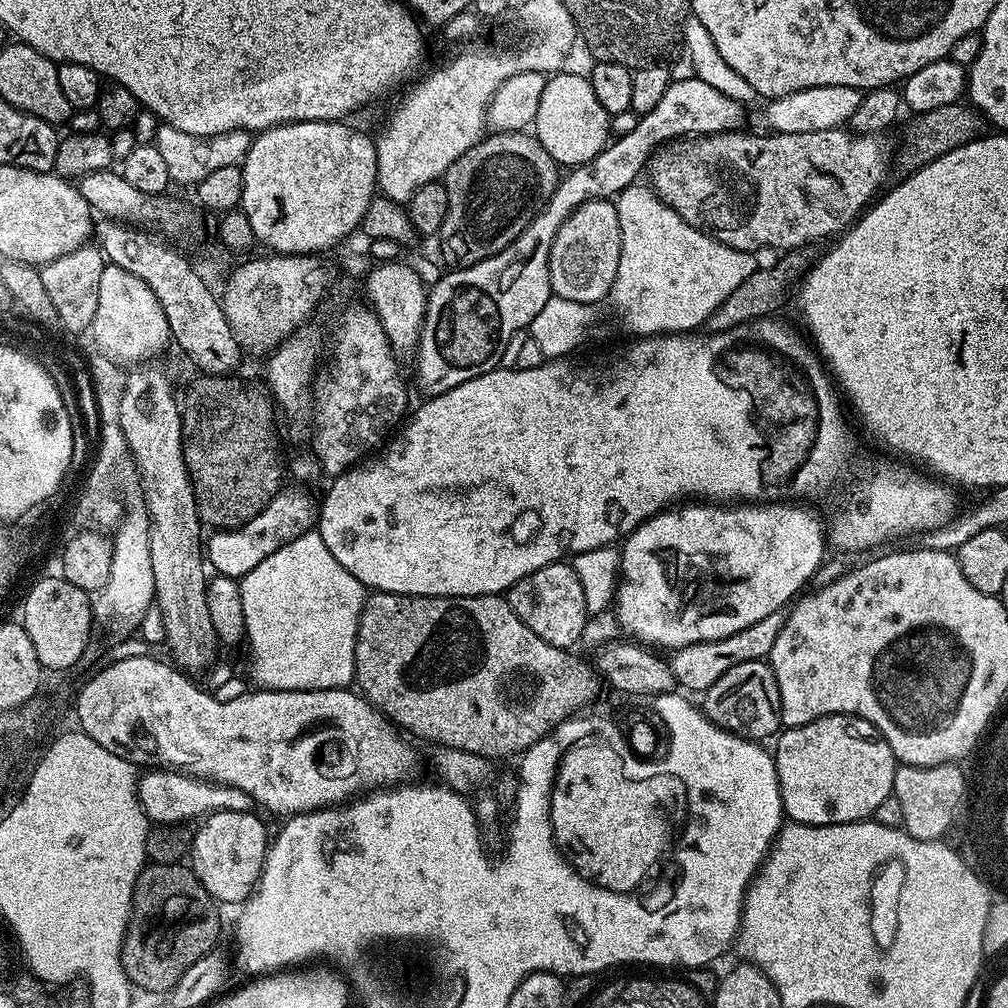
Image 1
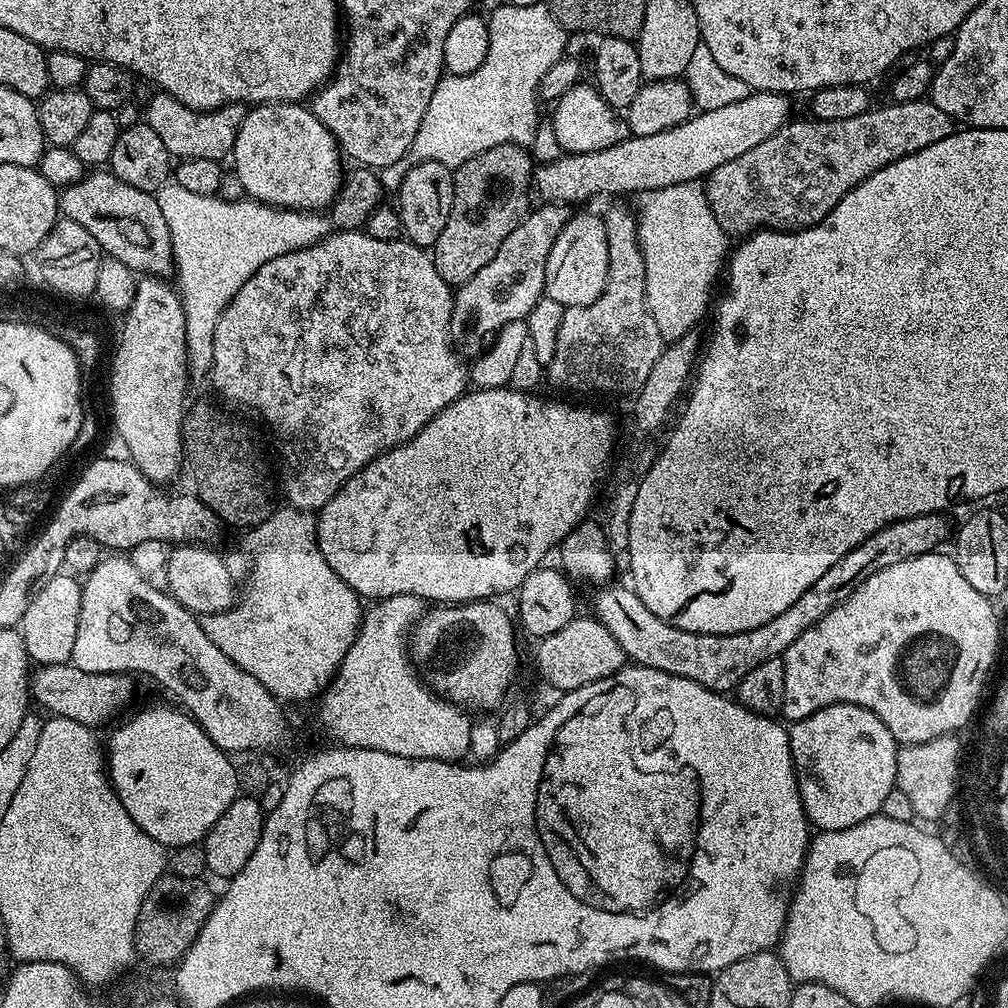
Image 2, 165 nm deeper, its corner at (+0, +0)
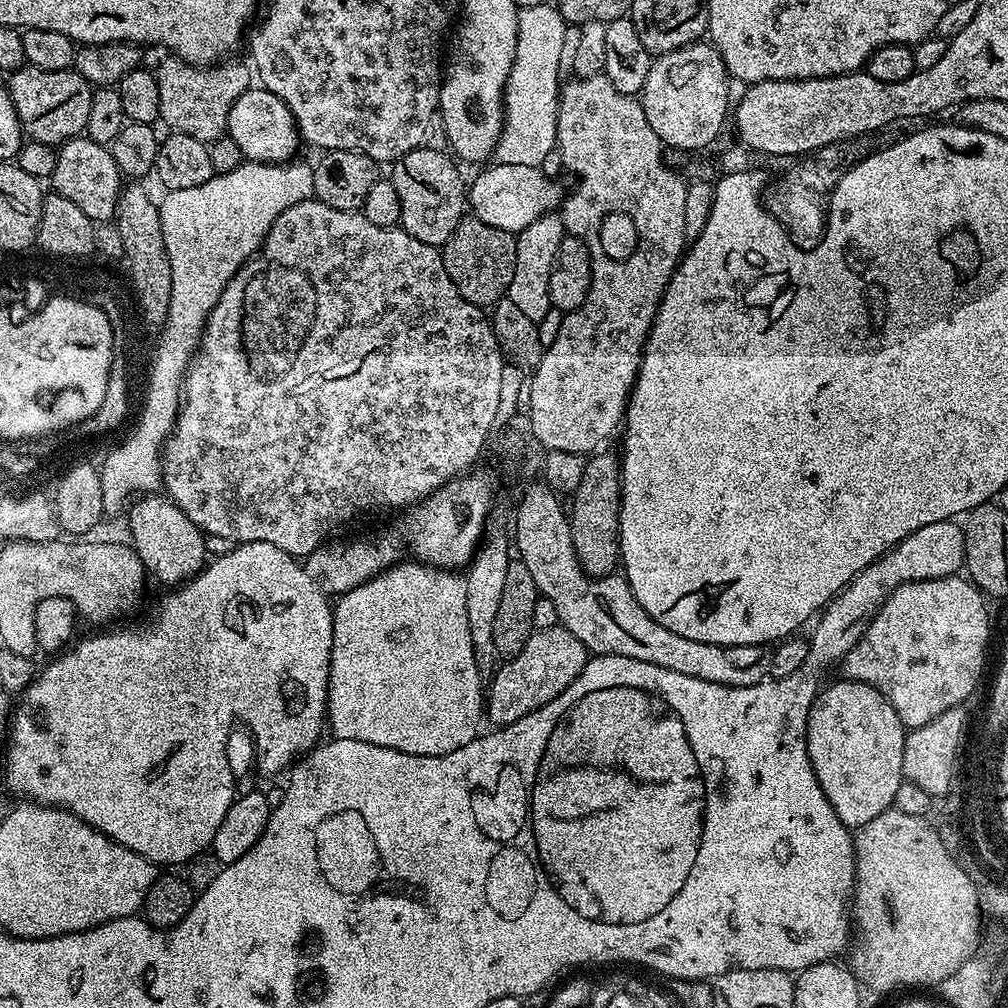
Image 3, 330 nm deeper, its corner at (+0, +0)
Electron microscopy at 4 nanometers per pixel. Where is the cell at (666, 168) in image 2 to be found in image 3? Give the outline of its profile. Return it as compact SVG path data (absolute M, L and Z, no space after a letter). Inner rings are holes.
M497 163L491 167L470 180L466 192L466 204L471 215L486 222L486 226L498 226L498 230L517 234L536 219L561 207L565 189L560 189L559 179L548 175L541 167Z

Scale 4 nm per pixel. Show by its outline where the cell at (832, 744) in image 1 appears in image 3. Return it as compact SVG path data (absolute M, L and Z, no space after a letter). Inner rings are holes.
M840 678L837 684L821 687L816 701L810 706L810 714L808 715L808 729L806 730L806 746L810 754L810 766L814 766L814 774L818 778L818 786L822 786L822 794L826 794L826 798L830 802L830 806L834 806L834 814L838 814L840 821L848 827L849 830L859 830L866 826L866 822L874 822L874 818L878 818L878 814L888 811L896 802L898 794L898 786L905 783L904 771L902 770L902 746L906 729L904 724L898 718L898 714L894 710L894 706L890 706L890 702L877 688L870 684L863 684L857 680Z

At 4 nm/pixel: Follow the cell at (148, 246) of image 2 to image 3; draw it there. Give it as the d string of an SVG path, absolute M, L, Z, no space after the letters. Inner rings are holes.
M81 134L59 145L56 165L50 177L50 188L51 191L62 194L62 198L75 202L86 213L86 218L94 222L108 222L116 215L116 203L120 200L122 191L122 177L111 151L105 145Z

